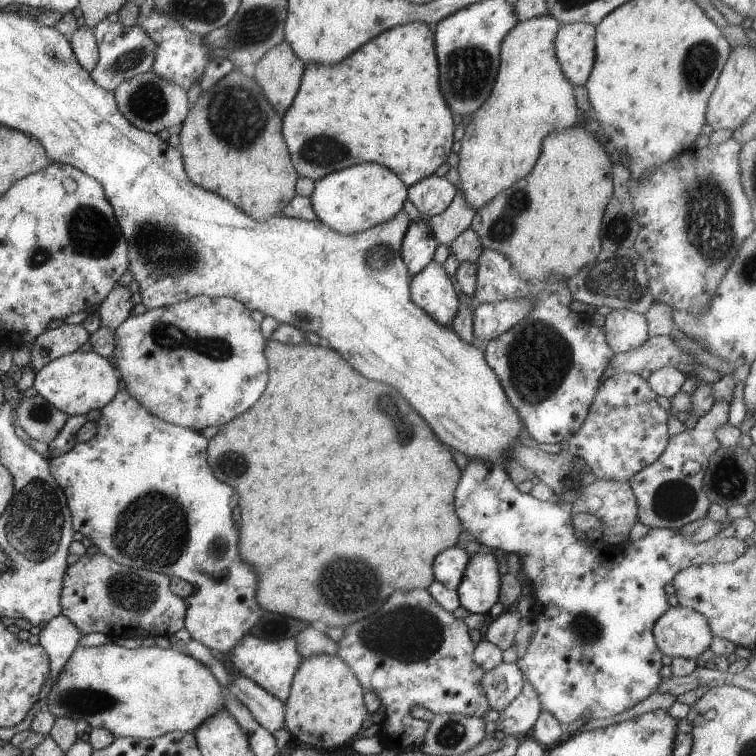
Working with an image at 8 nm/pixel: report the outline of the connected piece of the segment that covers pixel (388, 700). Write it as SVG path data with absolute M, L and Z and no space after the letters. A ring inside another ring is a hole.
M395 590L384 602L369 616L343 629L343 636L337 642L336 656L347 664L355 674L357 681L364 691L375 692L380 704L385 707L382 718L378 718L380 729L376 733L385 746L398 753L418 749L428 728L428 722L413 718L411 708L422 706L438 713L458 713L464 716L483 718L489 706L481 689L481 676L484 671L473 661L473 642L469 639L467 626L446 612L426 592L421 590Z

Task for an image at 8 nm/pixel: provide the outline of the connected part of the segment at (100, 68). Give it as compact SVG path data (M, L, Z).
M104 19L92 29L92 32L97 46L98 60L95 68L88 74L99 88L113 91L120 82L150 70L155 46L149 35L137 25L126 27L118 21L109 22Z

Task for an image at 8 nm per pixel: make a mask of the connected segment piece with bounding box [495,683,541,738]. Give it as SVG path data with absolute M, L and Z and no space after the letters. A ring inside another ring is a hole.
M525 683L515 699L499 712L495 720L496 730L504 735L521 738L533 727L539 712L541 710L537 693Z

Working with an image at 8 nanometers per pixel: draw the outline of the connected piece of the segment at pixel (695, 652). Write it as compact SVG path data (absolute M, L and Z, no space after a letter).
M673 606L653 624L651 633L661 654L694 660L709 648L712 636L707 620L689 608Z

